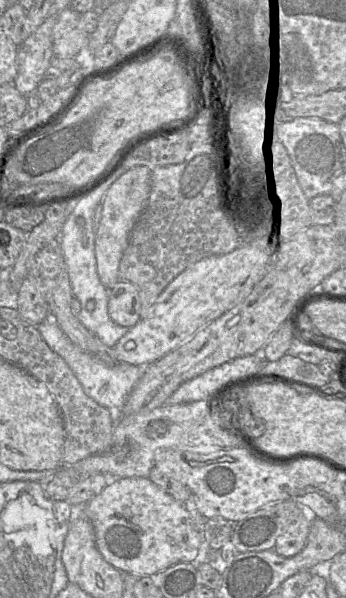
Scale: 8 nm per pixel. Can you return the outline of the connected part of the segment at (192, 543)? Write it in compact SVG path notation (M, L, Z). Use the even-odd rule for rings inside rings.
M148 476L111 477L104 490L83 506L83 512L94 526L99 552L124 574L151 576L178 563L193 563L203 543L202 531L195 527L183 504L161 490Z

